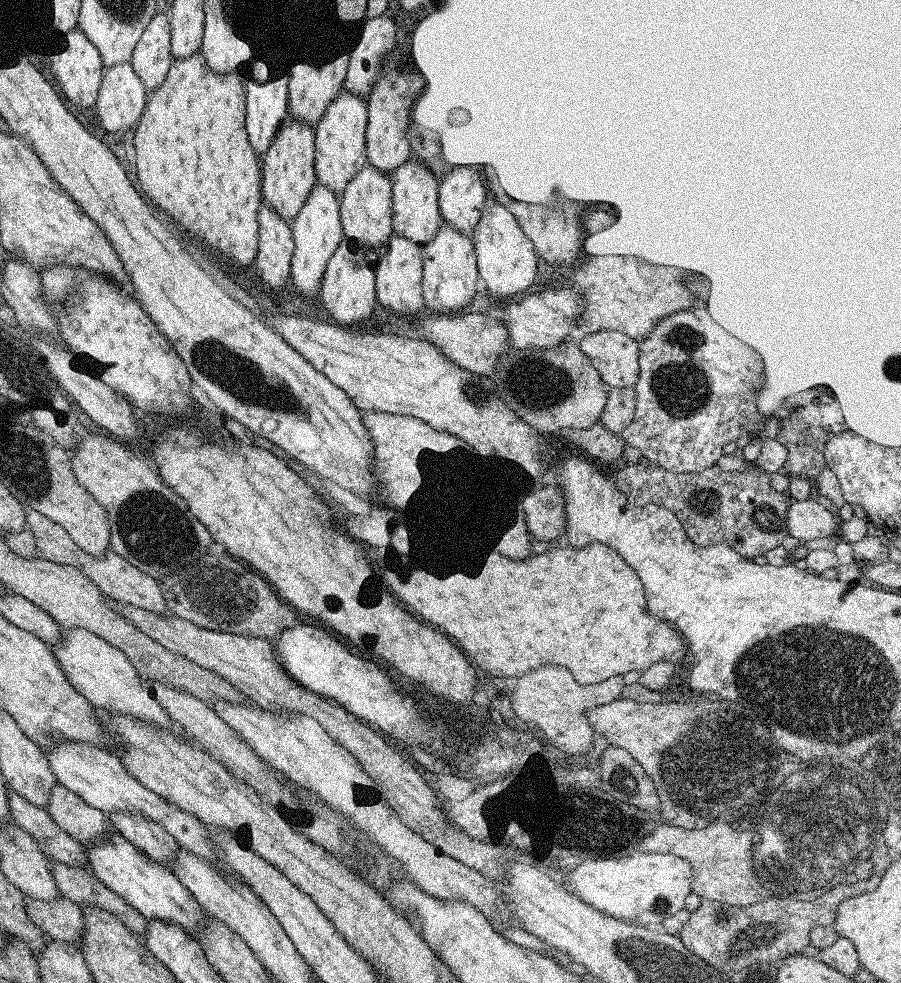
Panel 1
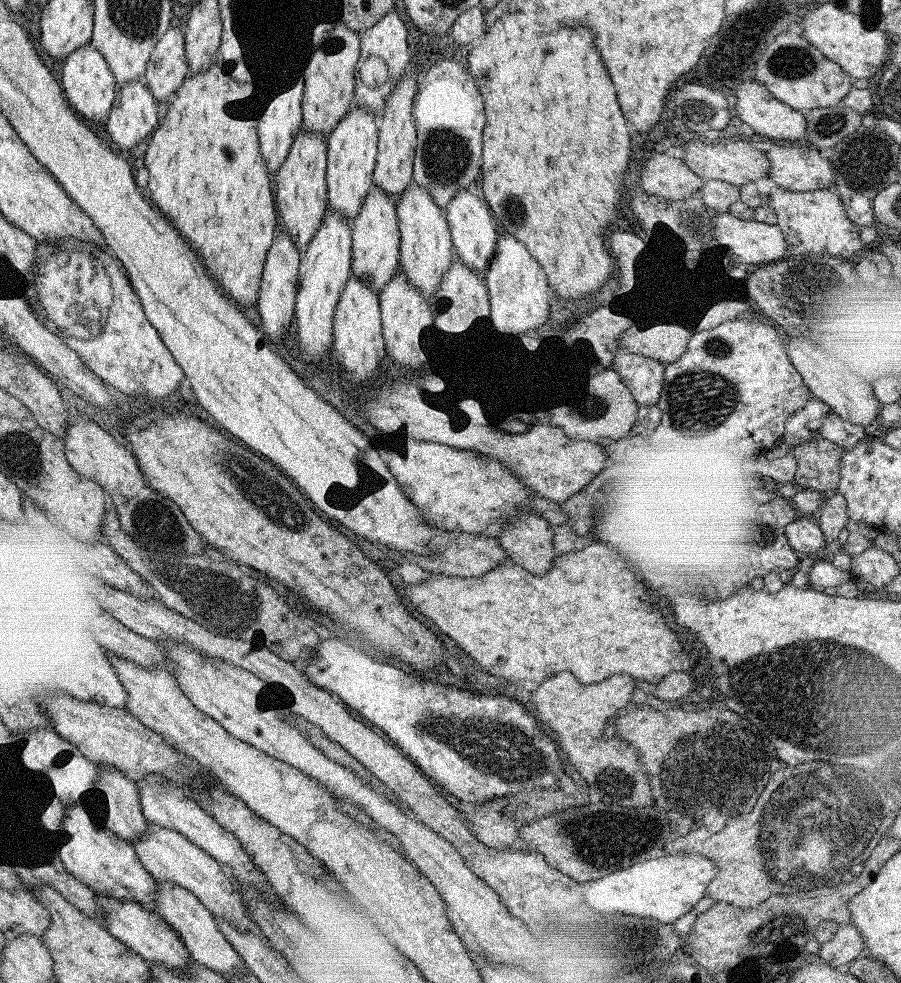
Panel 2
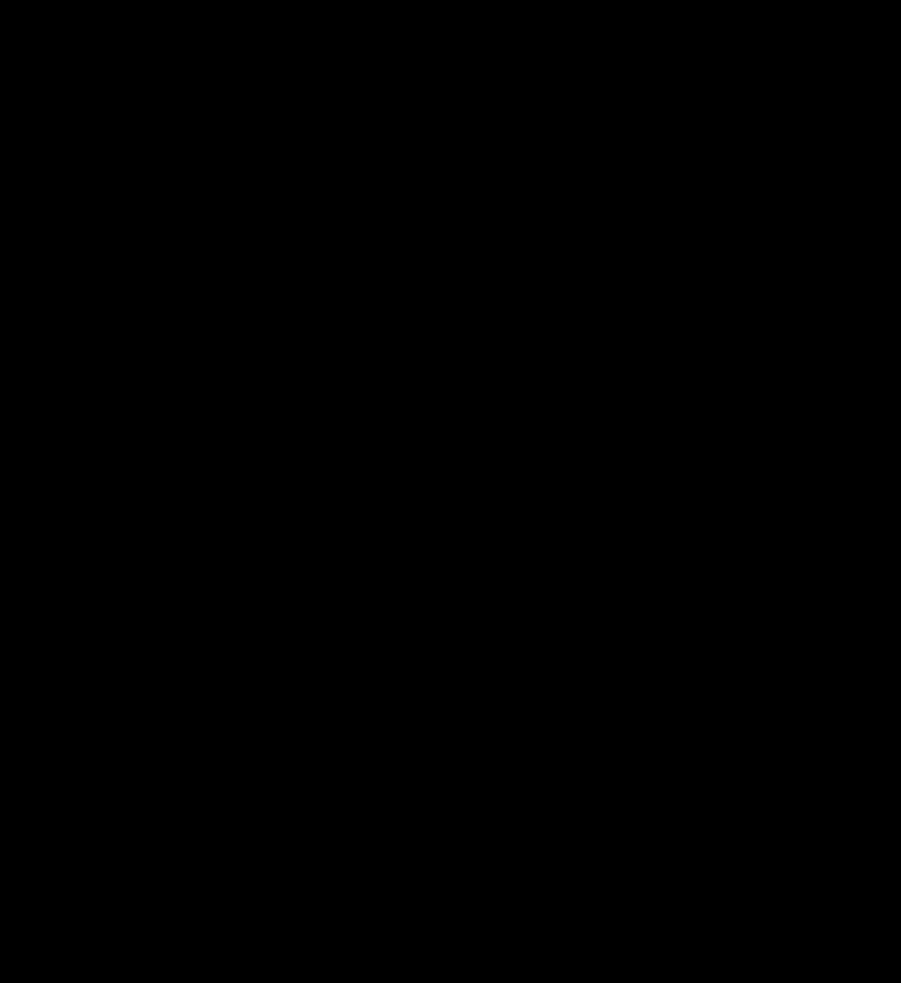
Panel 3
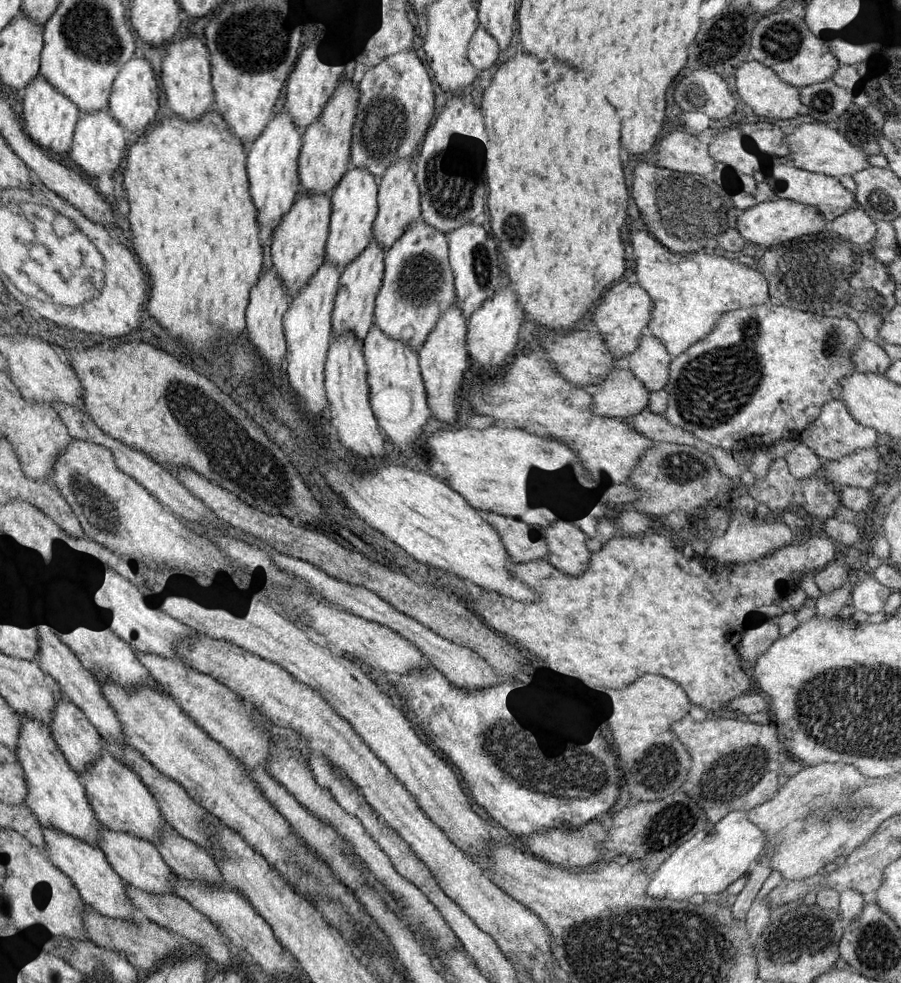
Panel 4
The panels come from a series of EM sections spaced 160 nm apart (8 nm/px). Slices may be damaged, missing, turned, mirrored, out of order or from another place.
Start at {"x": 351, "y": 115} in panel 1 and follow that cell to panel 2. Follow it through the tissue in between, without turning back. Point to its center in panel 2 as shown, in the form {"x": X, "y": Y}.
{"x": 352, "y": 148}

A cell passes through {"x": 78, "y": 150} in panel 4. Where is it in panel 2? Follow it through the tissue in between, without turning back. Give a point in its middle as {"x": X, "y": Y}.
{"x": 133, "y": 114}

